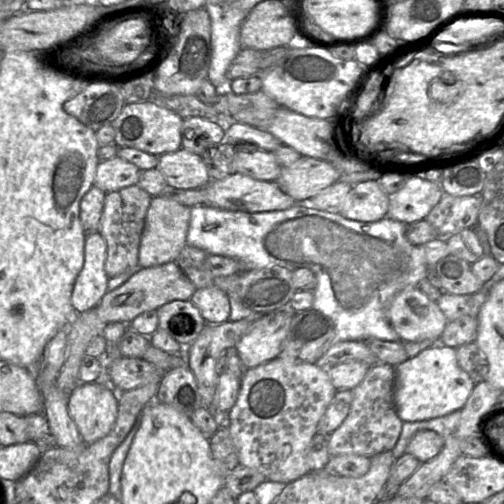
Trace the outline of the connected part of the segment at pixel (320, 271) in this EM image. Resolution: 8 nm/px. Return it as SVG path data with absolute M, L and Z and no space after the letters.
M208 204L195 205L190 207L190 222L186 236L186 245L200 248L209 254L225 256L241 261L247 271L259 270L265 267L279 265L291 269L309 268L314 272L317 278L316 288L313 290L314 301L312 308L319 310L328 316L335 329L335 341L365 341L370 337L387 341L400 341L400 337L392 327L388 319L388 306L393 297L406 287L416 287L419 282L426 278L428 266L424 257L422 246L415 246L408 242L405 237L406 224L397 221L391 217L385 217L374 222L360 222L345 218L339 213L330 213L318 210L309 204L295 204L285 210L275 210L267 212L244 212L220 209Z

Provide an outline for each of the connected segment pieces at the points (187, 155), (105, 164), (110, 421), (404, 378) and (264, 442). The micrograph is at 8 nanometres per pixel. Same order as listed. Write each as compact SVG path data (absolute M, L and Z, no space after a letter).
M183 147L160 155L157 168L171 188L193 190L210 182L202 156Z
M116 155L98 163L94 185L105 193L115 192L137 184L141 172L136 165Z
M82 382L67 396L67 407L87 444L105 437L112 430L117 414L118 391L108 383Z
M436 344L395 367L394 405L403 422L429 420L461 410L475 384L459 366L456 348Z
M276 357L273 360L261 364L257 367L249 368L240 380L240 390L236 403L226 414L226 417L229 420L228 427L236 449L239 465L257 469L259 472L264 474L267 480L270 482L281 482L284 484L289 484L309 473L307 453L313 438L317 434L317 425L323 414L325 413L327 407L331 403L336 392L337 389L333 386L331 382L328 369L317 364L291 363L285 359Z

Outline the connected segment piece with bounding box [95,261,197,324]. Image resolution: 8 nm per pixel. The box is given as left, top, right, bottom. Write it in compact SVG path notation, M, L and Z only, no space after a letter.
M173 261L159 266L140 268L121 286L108 291L95 308L99 318L105 323L117 321L130 324L135 317L146 311L158 310L174 300L190 300L196 289Z

